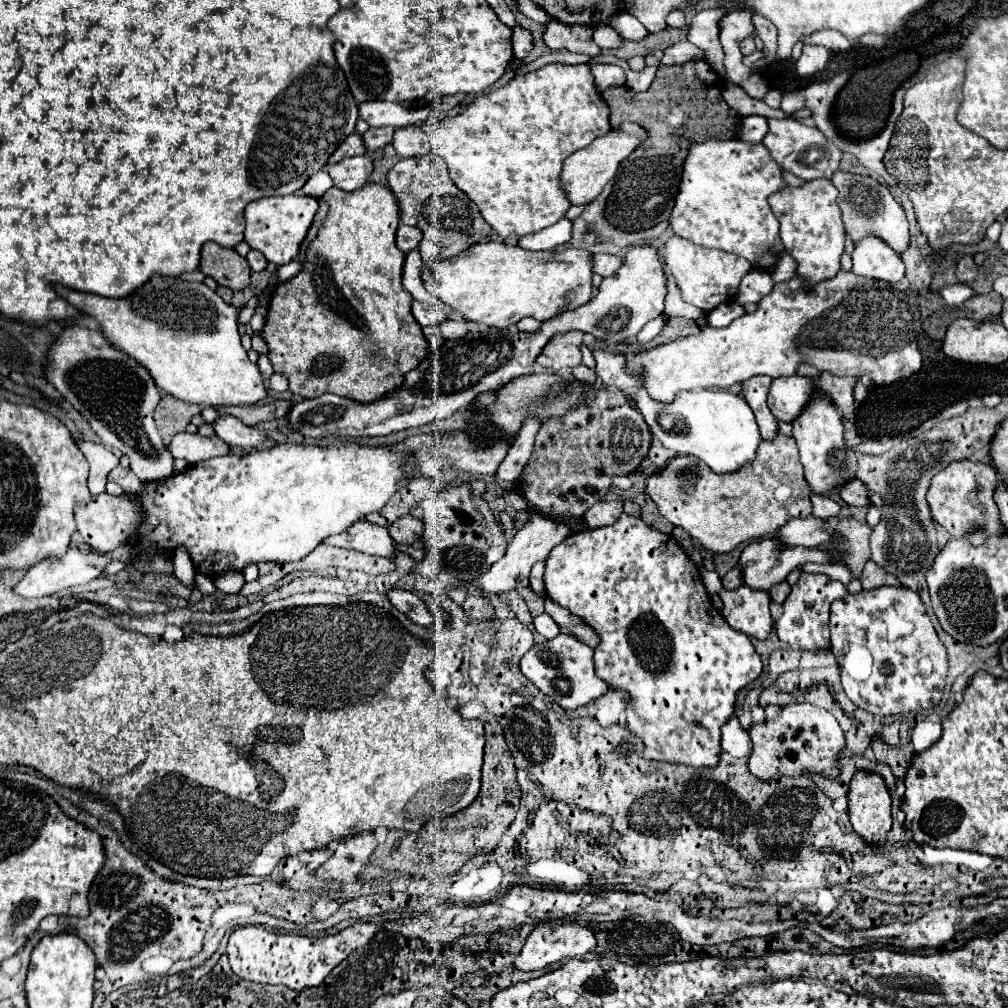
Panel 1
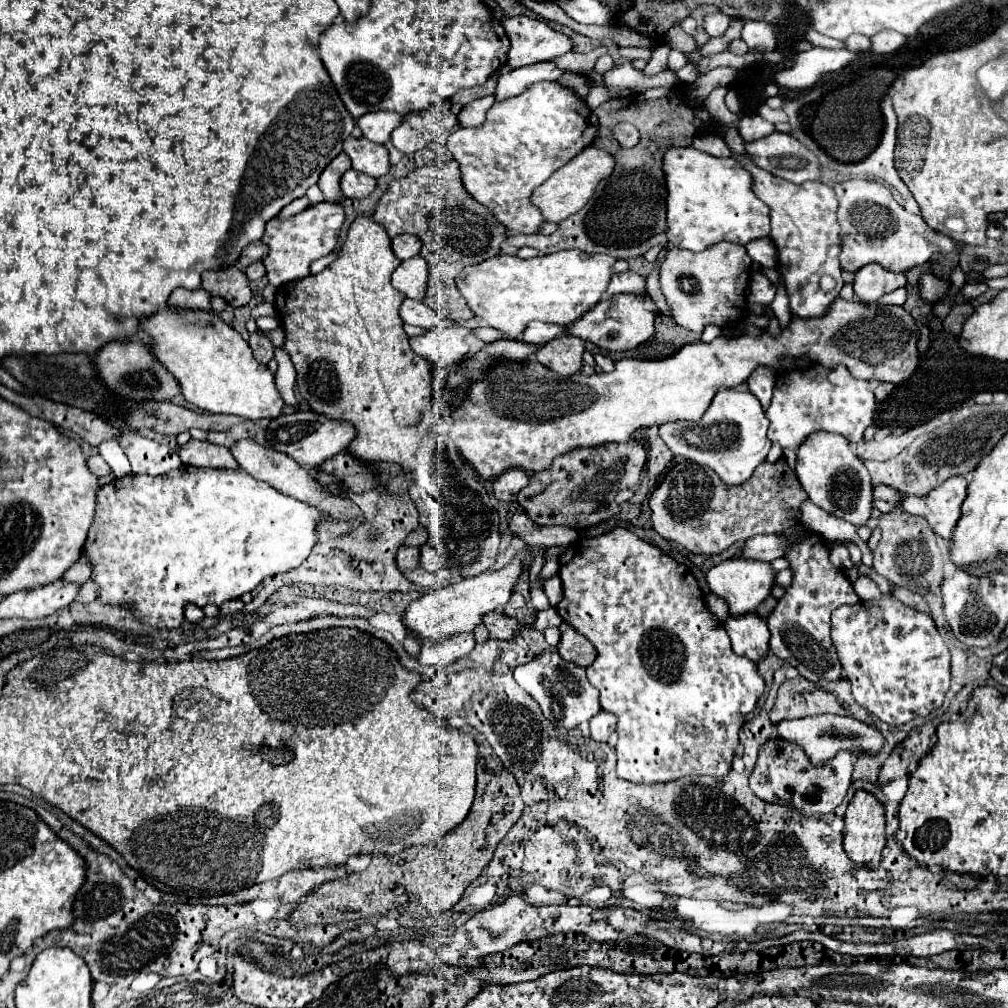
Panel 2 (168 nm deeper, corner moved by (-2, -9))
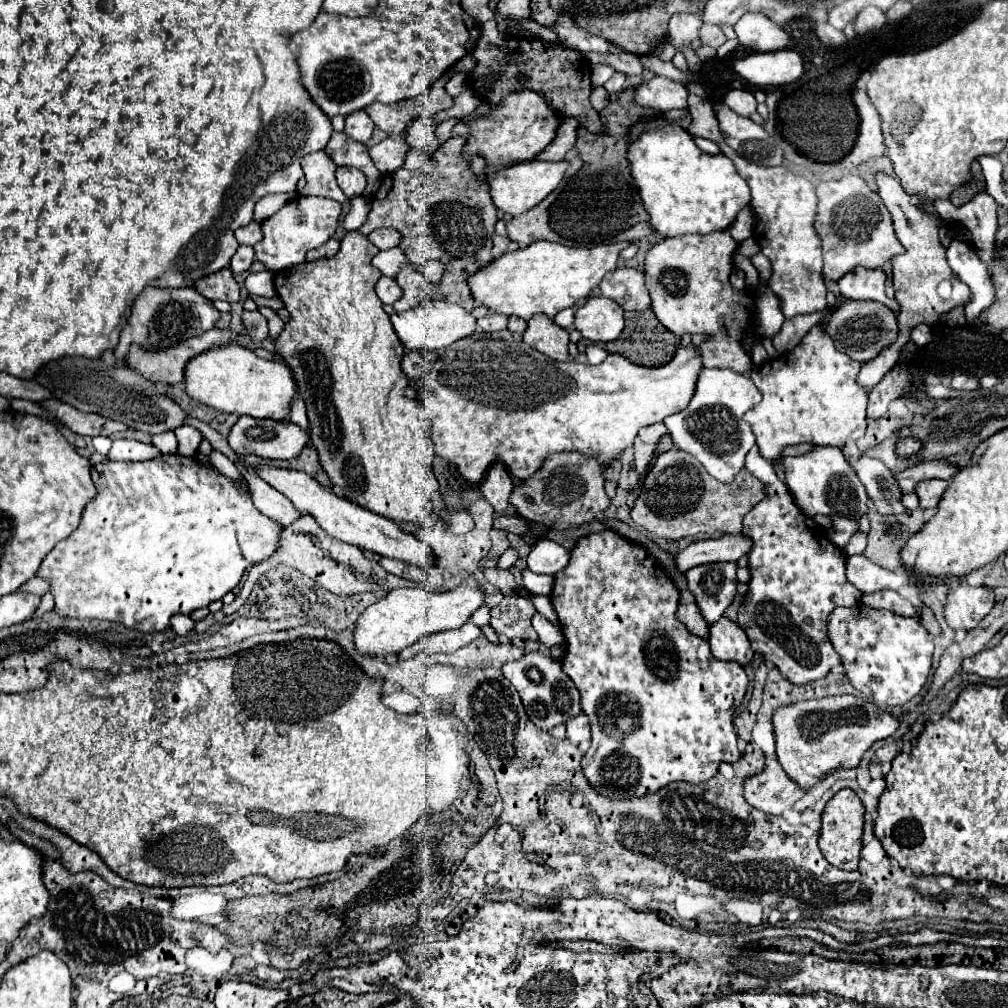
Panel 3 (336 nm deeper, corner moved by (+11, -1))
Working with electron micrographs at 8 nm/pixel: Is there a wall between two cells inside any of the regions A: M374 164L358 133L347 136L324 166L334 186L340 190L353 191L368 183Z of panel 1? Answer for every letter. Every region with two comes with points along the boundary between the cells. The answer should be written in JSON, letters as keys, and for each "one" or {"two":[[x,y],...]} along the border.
{"A":{"two":[[365,154],[347,156],[335,163],[328,164]]}}

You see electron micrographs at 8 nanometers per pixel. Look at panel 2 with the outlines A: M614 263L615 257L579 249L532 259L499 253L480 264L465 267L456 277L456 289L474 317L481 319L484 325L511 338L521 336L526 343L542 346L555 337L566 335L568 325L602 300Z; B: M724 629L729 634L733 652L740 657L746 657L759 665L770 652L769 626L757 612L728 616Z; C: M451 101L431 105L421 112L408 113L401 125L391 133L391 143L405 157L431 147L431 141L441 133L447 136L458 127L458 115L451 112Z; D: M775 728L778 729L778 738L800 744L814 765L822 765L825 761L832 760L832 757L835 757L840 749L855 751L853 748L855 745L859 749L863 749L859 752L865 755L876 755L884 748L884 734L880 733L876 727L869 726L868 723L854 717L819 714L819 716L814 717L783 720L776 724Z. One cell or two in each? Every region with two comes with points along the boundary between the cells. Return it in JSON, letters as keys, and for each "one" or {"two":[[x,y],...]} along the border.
{"A":{"two":[[565,327],[561,324],[535,320],[531,321],[523,329],[521,336]]},"B":"one","C":"one","D":"one"}

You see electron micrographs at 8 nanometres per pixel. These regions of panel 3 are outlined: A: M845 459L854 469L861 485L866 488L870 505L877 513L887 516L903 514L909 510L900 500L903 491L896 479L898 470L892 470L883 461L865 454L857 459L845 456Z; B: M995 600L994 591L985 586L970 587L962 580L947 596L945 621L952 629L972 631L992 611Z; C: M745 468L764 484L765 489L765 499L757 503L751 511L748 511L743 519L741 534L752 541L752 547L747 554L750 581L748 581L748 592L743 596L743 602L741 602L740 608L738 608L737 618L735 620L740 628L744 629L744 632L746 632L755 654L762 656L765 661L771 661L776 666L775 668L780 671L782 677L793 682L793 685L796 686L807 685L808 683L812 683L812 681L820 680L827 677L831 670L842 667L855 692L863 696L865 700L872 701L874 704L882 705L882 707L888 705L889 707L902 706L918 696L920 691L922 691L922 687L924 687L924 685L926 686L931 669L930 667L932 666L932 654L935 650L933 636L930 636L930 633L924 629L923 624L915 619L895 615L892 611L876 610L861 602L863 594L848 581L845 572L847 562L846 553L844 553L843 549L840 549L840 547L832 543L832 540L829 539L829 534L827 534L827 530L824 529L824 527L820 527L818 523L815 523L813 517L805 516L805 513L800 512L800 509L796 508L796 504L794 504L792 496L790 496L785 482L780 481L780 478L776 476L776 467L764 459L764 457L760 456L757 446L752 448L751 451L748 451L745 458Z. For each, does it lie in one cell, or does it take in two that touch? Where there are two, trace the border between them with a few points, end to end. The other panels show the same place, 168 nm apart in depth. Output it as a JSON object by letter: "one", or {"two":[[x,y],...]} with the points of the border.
{"A":"one","B":"one","C":{"two":[[860,602],[851,606],[838,606],[828,615],[829,641],[840,657],[841,666]]}}

